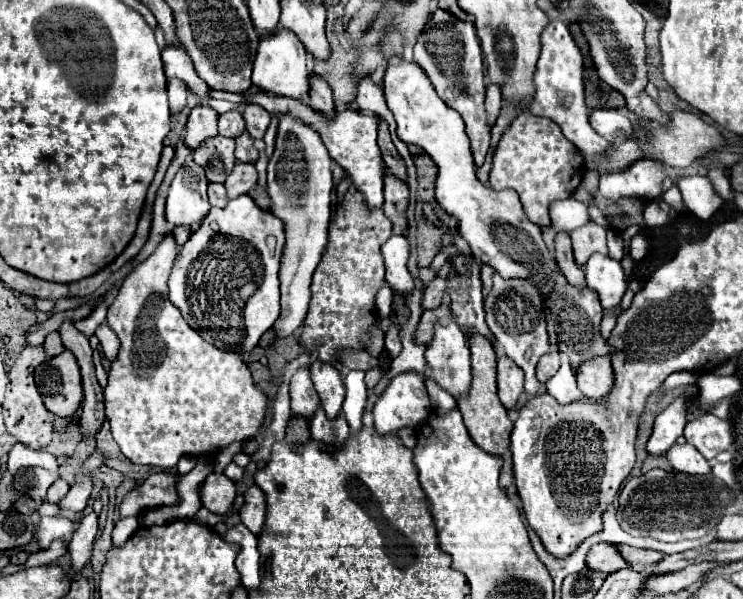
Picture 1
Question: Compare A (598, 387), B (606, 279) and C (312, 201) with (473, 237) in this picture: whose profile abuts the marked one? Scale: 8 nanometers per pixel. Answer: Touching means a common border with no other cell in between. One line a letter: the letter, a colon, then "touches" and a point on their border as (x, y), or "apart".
A: touches (589, 359)
B: touches (597, 294)
C: apart

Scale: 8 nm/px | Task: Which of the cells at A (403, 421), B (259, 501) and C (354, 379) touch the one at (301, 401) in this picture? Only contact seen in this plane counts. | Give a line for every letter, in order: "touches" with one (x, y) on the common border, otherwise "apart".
A: apart
B: apart
C: apart

